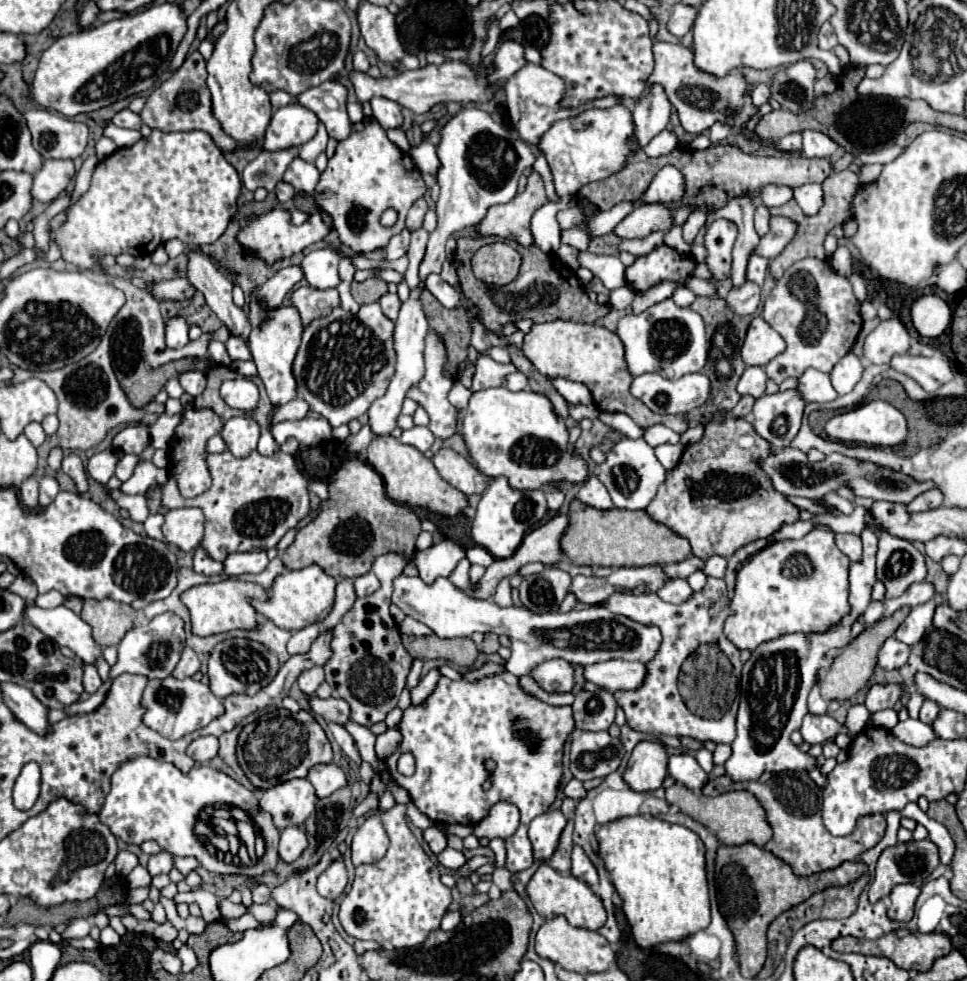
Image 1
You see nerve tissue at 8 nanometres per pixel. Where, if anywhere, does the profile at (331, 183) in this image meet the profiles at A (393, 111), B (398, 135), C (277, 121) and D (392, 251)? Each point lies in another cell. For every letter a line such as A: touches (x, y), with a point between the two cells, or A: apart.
A: touches (379, 123)
B: touches (394, 143)
C: apart
D: touches (392, 237)

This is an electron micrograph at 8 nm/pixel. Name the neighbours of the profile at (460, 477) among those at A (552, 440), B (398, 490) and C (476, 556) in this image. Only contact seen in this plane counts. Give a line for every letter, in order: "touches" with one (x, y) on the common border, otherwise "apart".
A: touches (475, 466)
B: touches (446, 479)
C: apart

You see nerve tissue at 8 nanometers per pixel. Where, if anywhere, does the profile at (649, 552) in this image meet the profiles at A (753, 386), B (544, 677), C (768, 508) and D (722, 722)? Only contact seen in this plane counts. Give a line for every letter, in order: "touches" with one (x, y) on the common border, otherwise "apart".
A: apart
B: apart
C: touches (670, 529)
D: touches (637, 566)

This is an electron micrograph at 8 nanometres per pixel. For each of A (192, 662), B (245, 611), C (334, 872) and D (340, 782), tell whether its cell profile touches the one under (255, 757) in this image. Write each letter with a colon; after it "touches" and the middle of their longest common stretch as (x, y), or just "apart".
A: apart
B: apart
C: apart
D: touches (316, 764)

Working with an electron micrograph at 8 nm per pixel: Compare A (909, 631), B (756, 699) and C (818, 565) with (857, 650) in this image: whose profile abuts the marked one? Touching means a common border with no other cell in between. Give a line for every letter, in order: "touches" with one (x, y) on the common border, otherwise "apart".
A: touches (902, 622)
B: touches (835, 657)
C: apart

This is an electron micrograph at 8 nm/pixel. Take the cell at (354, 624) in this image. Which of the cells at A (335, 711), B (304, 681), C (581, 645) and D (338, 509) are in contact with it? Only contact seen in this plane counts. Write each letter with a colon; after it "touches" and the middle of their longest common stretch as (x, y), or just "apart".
A: touches (346, 703)
B: touches (323, 673)
C: touches (393, 586)
D: touches (389, 553)

